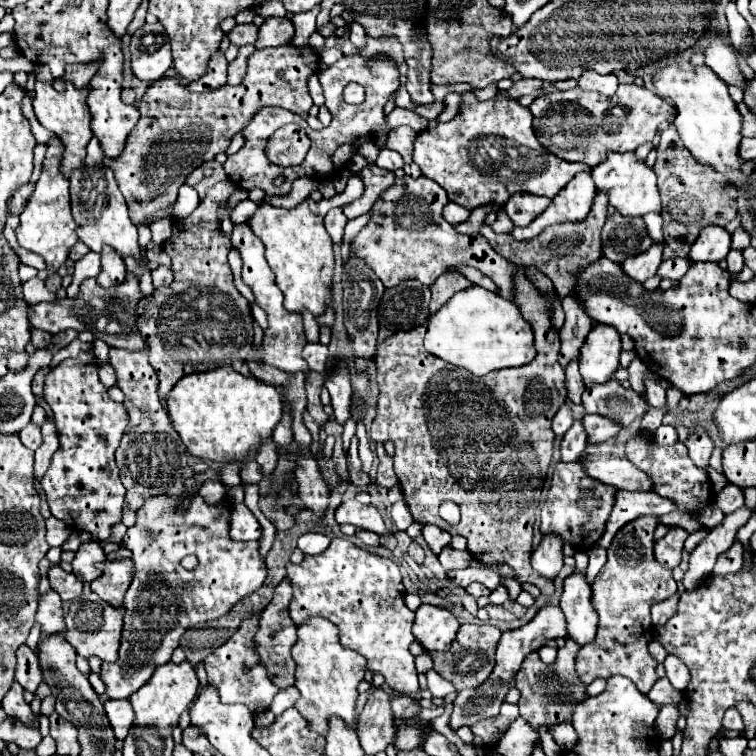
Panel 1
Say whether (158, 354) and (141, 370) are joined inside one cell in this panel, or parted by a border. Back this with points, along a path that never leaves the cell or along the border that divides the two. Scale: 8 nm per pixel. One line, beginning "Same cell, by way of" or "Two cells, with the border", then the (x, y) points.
Two cells, with the border (146, 348), (148, 348), (149, 363), (153, 366), (153, 369), (157, 372), (158, 375), (159, 395), (162, 397), (162, 400), (165, 401)

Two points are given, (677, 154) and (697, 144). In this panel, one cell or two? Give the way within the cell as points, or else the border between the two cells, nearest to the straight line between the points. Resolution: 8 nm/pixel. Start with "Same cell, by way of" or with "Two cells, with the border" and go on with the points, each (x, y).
Two cells, with the border (672, 124), (675, 124), (685, 147), (689, 149), (693, 157), (696, 157), (707, 167), (713, 168), (714, 172), (725, 176), (726, 180), (734, 185)

